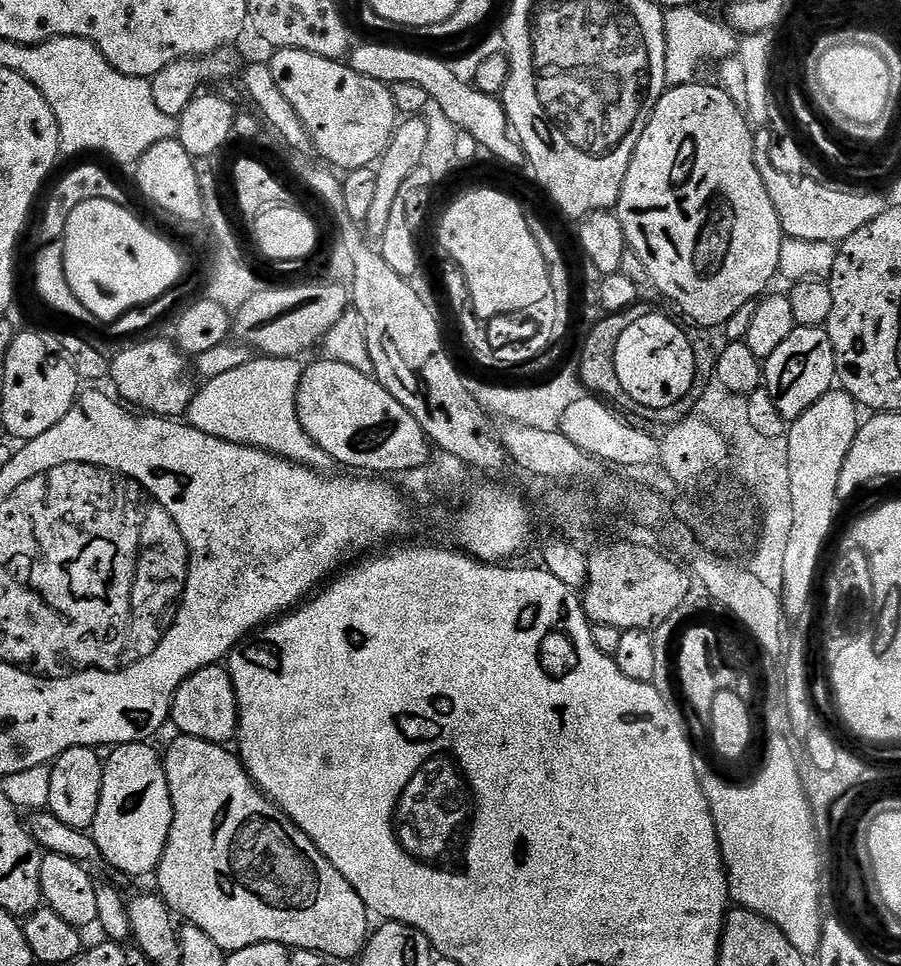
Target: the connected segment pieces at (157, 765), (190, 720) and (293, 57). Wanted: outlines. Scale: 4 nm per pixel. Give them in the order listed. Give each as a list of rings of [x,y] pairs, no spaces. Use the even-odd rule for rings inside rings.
[[[148,742],[122,744],[109,751],[112,753],[104,760],[102,798],[90,829],[105,865],[128,878],[155,873],[172,825],[172,799],[164,762],[152,746]]]
[[[211,664],[190,674],[190,678],[186,678],[186,682],[182,682],[174,694],[170,724],[177,728],[175,731],[181,736],[193,736],[206,742],[227,745],[228,739],[237,735],[240,726],[236,691],[227,667]]]
[[[280,48],[273,51],[271,55],[268,65],[274,76],[274,82],[278,85],[278,90],[289,99],[295,112],[302,118],[311,145],[329,161],[324,160],[333,169],[344,168],[345,173],[359,168],[373,167],[383,156],[388,143],[392,141],[392,133],[395,132],[398,123],[398,113],[394,106],[391,87],[374,78],[366,78],[358,74],[347,63],[322,58],[321,55],[310,54],[309,51]]]

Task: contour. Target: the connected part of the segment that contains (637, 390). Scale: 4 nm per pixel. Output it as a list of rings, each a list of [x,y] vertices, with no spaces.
[[[653,310],[648,317],[640,318],[623,331],[614,351],[614,361],[622,390],[644,407],[673,406],[692,389],[696,370],[689,333],[683,332],[660,310]]]

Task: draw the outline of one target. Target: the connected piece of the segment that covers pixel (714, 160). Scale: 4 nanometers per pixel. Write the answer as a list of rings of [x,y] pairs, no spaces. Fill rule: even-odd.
[[[691,82],[676,87],[669,87],[654,106],[650,118],[646,122],[646,130],[642,130],[642,138],[638,138],[638,146],[630,158],[630,170],[626,170],[626,182],[622,182],[622,194],[614,209],[620,220],[622,234],[626,234],[629,249],[642,258],[646,265],[646,274],[650,274],[652,285],[661,291],[665,301],[673,300],[693,321],[693,325],[704,329],[719,329],[742,306],[753,303],[769,291],[772,279],[777,279],[779,270],[779,254],[786,239],[782,230],[782,222],[778,222],[778,210],[774,210],[774,202],[770,202],[770,193],[766,190],[766,182],[762,182],[762,174],[758,174],[758,166],[754,162],[754,150],[757,141],[752,140],[753,125],[747,115],[738,110],[722,87],[712,84]]]

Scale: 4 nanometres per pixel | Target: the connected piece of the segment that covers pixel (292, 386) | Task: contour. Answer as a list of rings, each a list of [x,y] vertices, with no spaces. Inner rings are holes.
[[[257,355],[246,362],[246,366],[238,366],[238,370],[229,370],[218,378],[203,381],[188,407],[187,423],[202,430],[202,434],[257,448],[294,464],[305,464],[321,474],[331,473],[334,462],[330,454],[315,444],[310,434],[302,430],[302,422],[298,422],[296,395],[305,369],[305,365],[300,363],[291,356]]]

